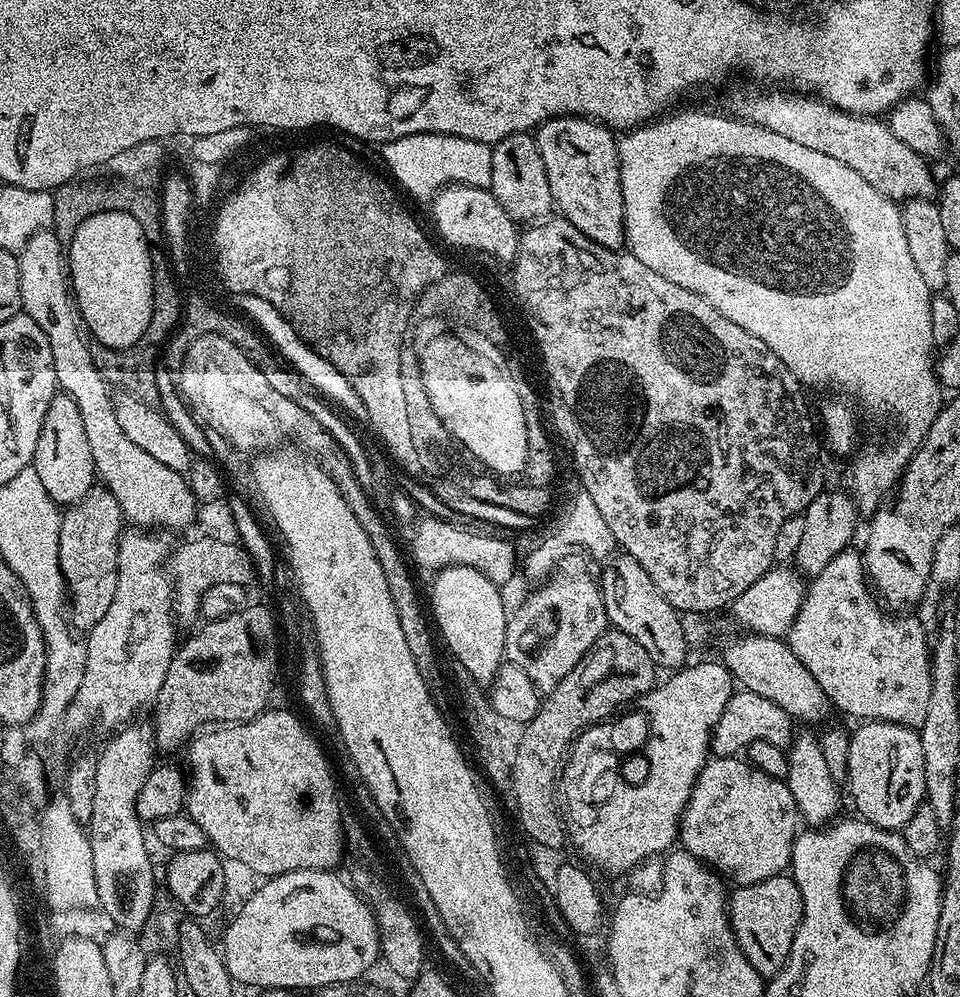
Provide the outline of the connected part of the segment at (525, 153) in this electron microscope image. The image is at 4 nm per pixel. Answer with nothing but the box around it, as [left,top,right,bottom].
[490,132,553,222]

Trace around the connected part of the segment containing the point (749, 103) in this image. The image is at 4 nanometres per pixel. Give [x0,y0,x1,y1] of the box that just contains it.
[728,83,938,200]

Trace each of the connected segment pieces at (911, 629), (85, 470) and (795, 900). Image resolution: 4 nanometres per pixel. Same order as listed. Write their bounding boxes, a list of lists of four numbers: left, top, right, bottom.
[[786,550,931,729],[30,394,97,506],[728,874,802,976]]

